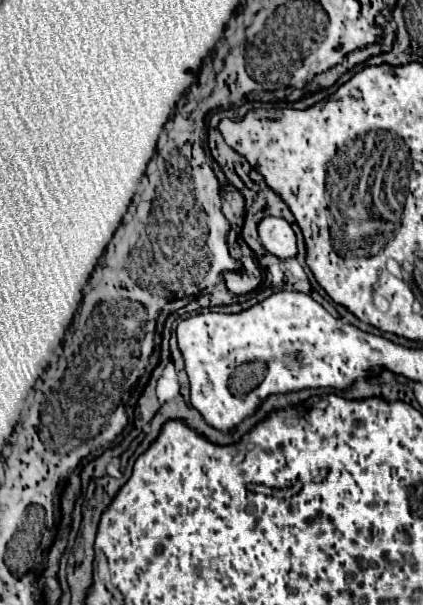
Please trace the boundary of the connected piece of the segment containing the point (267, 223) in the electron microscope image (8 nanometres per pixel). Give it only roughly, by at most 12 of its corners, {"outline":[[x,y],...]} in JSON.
{"outline":[[265,217],[257,229],[275,257],[297,255],[297,237],[285,219]]}

